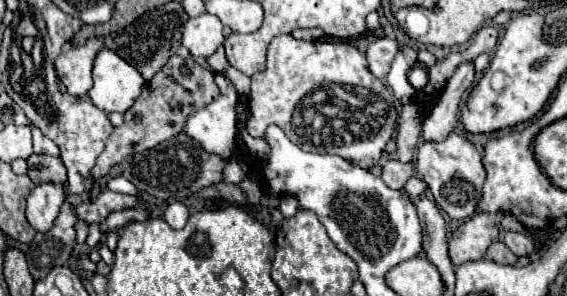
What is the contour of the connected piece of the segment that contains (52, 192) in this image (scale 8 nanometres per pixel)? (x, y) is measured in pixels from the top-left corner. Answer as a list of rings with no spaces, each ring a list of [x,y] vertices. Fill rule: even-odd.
[[[40,184],[36,186],[26,200],[26,220],[36,232],[46,234],[64,202],[62,184]]]

